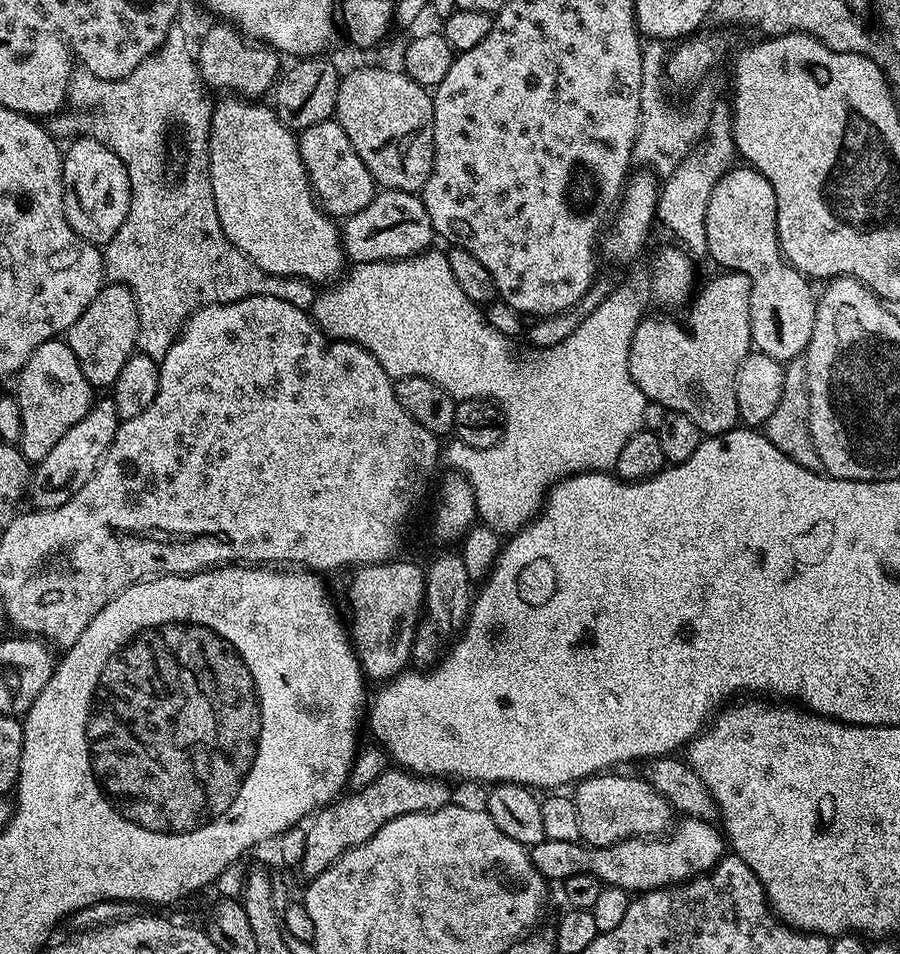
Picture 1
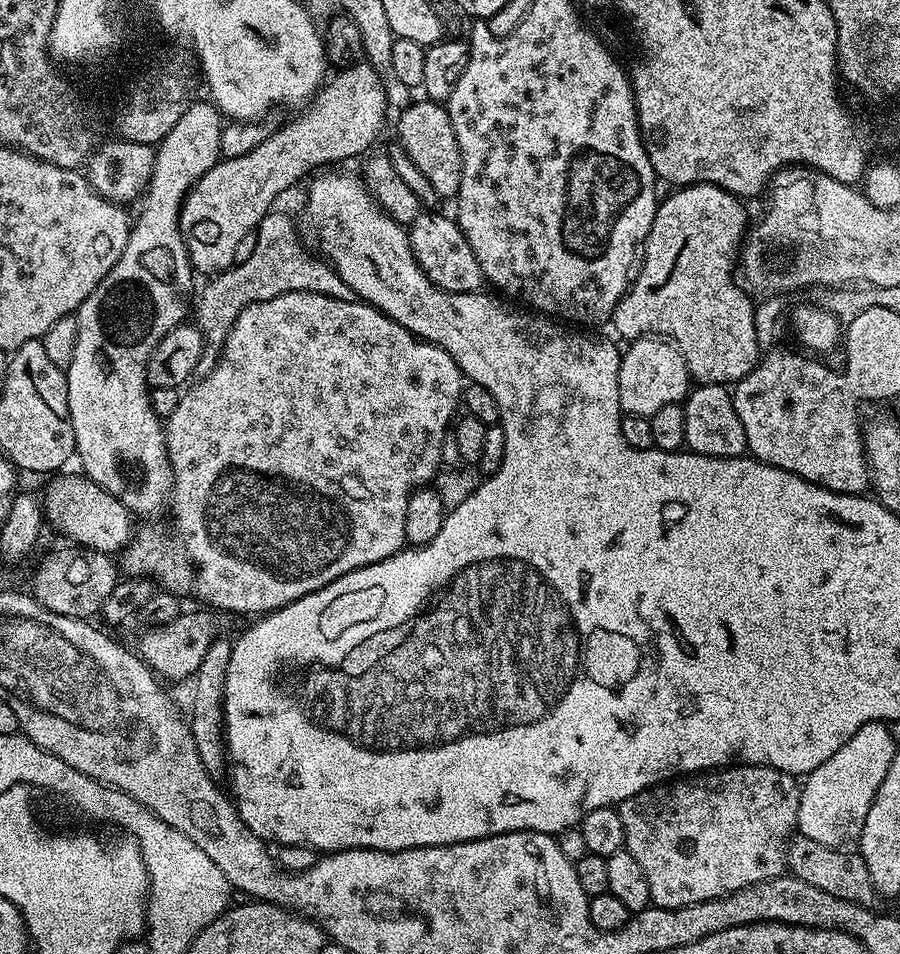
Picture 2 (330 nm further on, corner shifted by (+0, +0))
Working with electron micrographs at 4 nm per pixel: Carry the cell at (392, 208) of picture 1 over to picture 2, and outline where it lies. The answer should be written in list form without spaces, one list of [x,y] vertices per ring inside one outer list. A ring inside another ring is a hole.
[[[436,210],[421,211],[420,217],[407,229],[418,266],[432,284],[447,292],[481,291],[485,278],[478,266],[478,258],[474,258],[474,250],[470,250],[470,242],[466,242],[466,234],[462,234],[451,215],[439,216],[438,213]]]

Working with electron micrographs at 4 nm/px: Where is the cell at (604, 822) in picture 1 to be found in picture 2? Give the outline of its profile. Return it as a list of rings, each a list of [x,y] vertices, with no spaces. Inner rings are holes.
[[[745,764],[743,766],[729,766],[719,770],[709,770],[703,774],[688,774],[683,778],[673,778],[667,783],[657,784],[654,788],[647,788],[630,798],[626,798],[618,806],[622,818],[624,831],[624,848],[642,866],[642,874],[646,874],[646,882],[650,882],[650,898],[657,908],[681,908],[698,902],[713,900],[719,896],[728,896],[731,892],[742,890],[746,886],[754,886],[758,882],[766,882],[775,876],[785,875],[788,862],[788,841],[797,831],[796,819],[800,804],[801,785],[797,777],[789,772],[768,768],[765,764]]]

